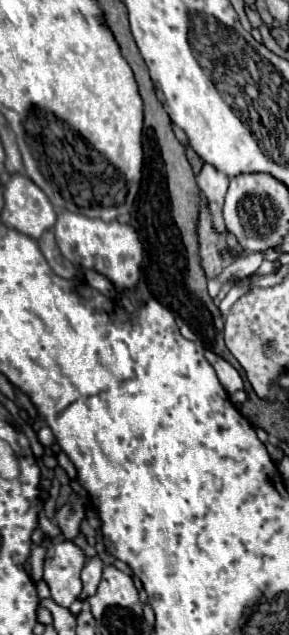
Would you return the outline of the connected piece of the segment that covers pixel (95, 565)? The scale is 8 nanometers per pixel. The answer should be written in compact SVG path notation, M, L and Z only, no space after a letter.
M93 556L85 562L83 572L81 572L81 580L83 580L83 594L81 598L87 598L89 594L95 594L99 580L101 580L101 572L103 572L103 562L99 556Z

